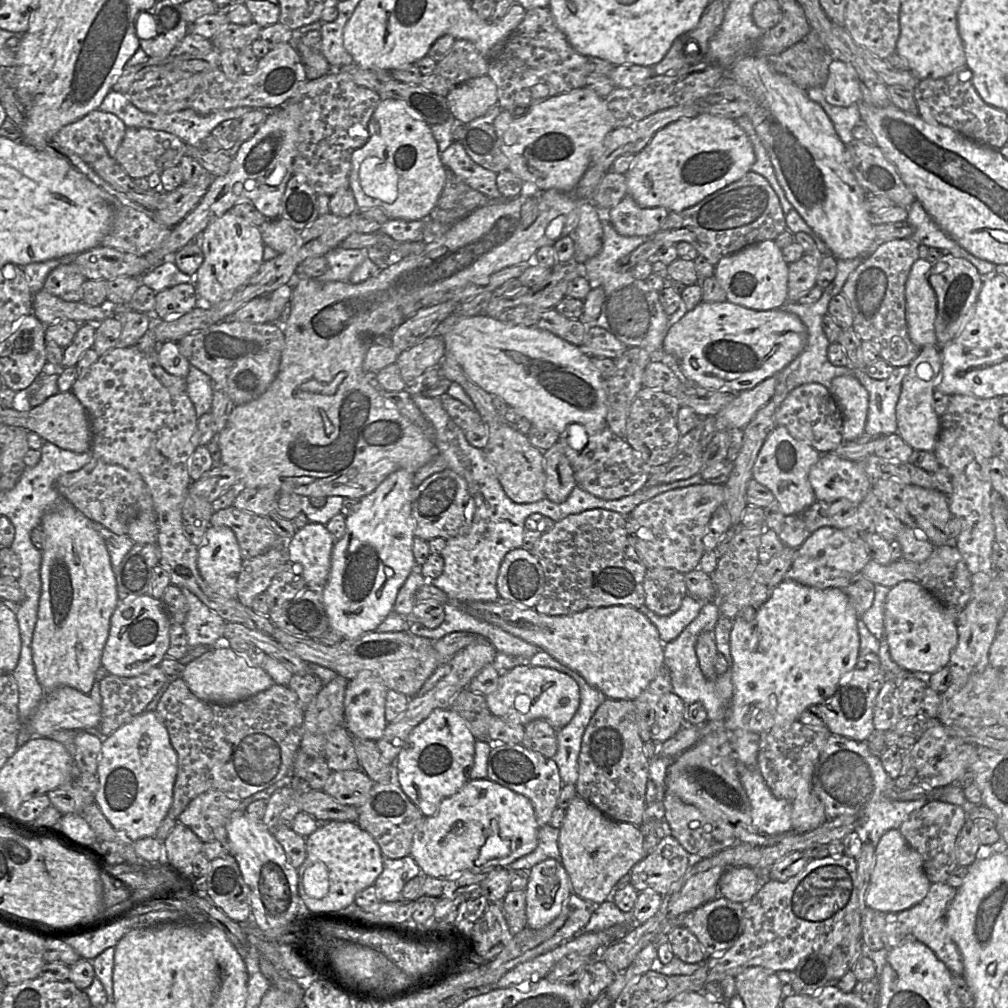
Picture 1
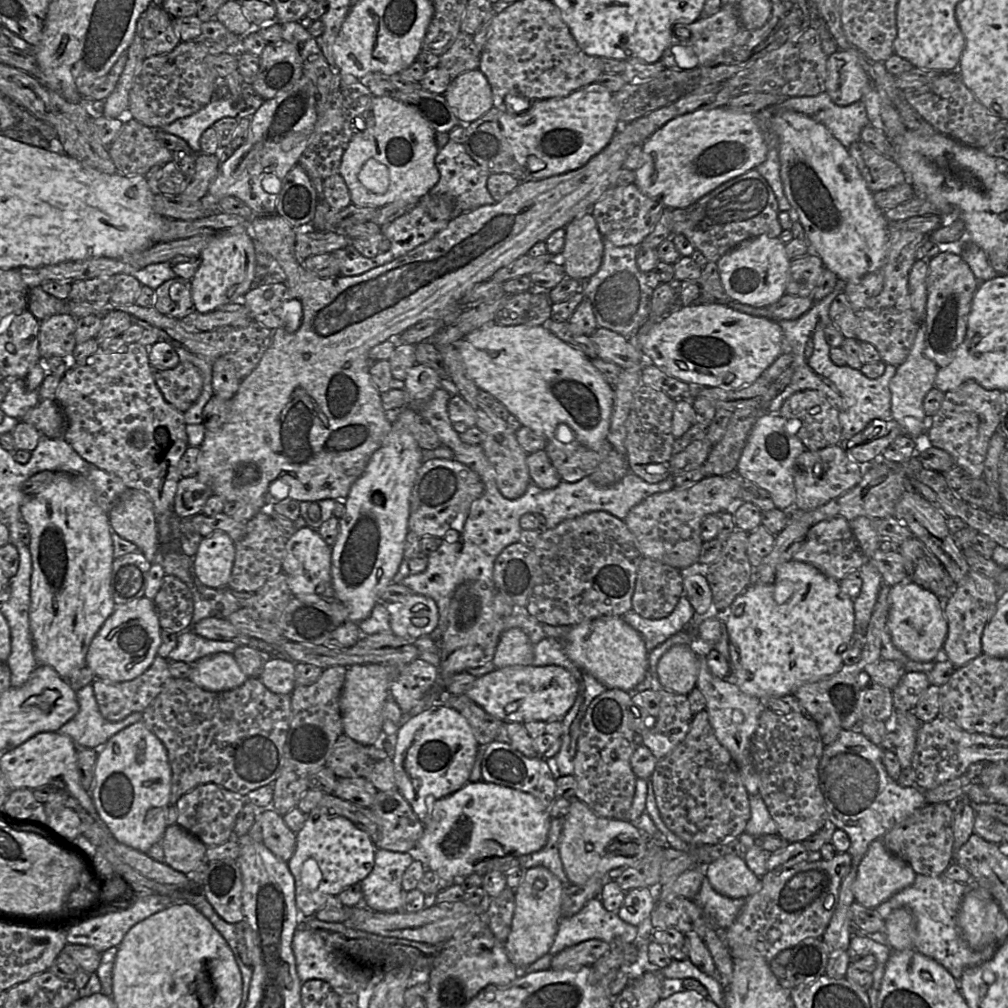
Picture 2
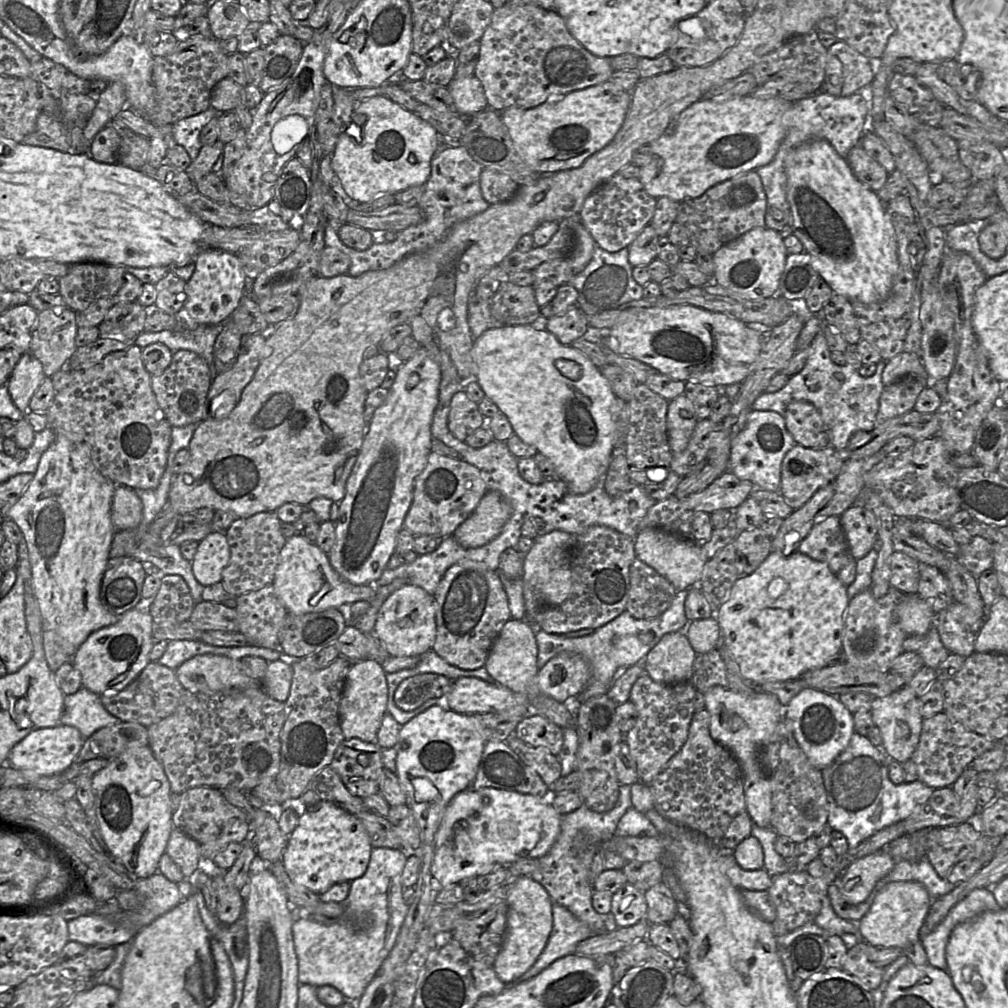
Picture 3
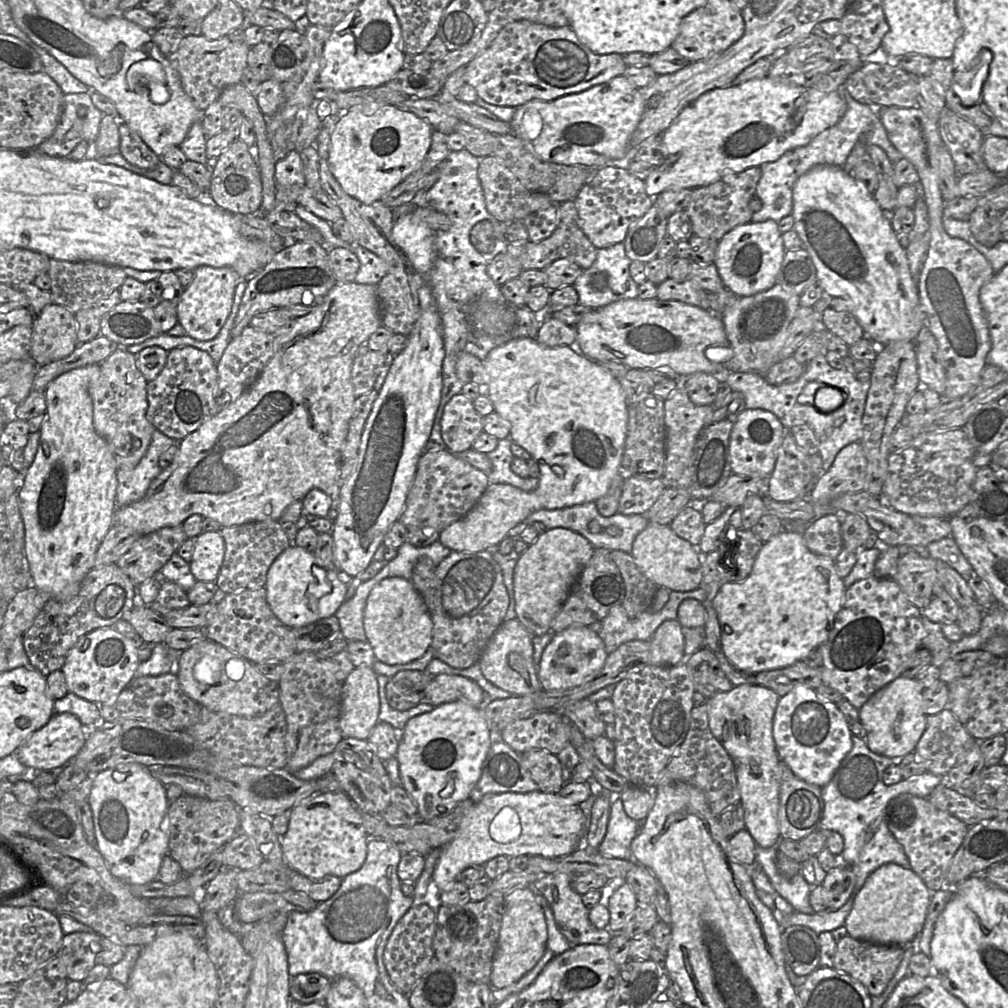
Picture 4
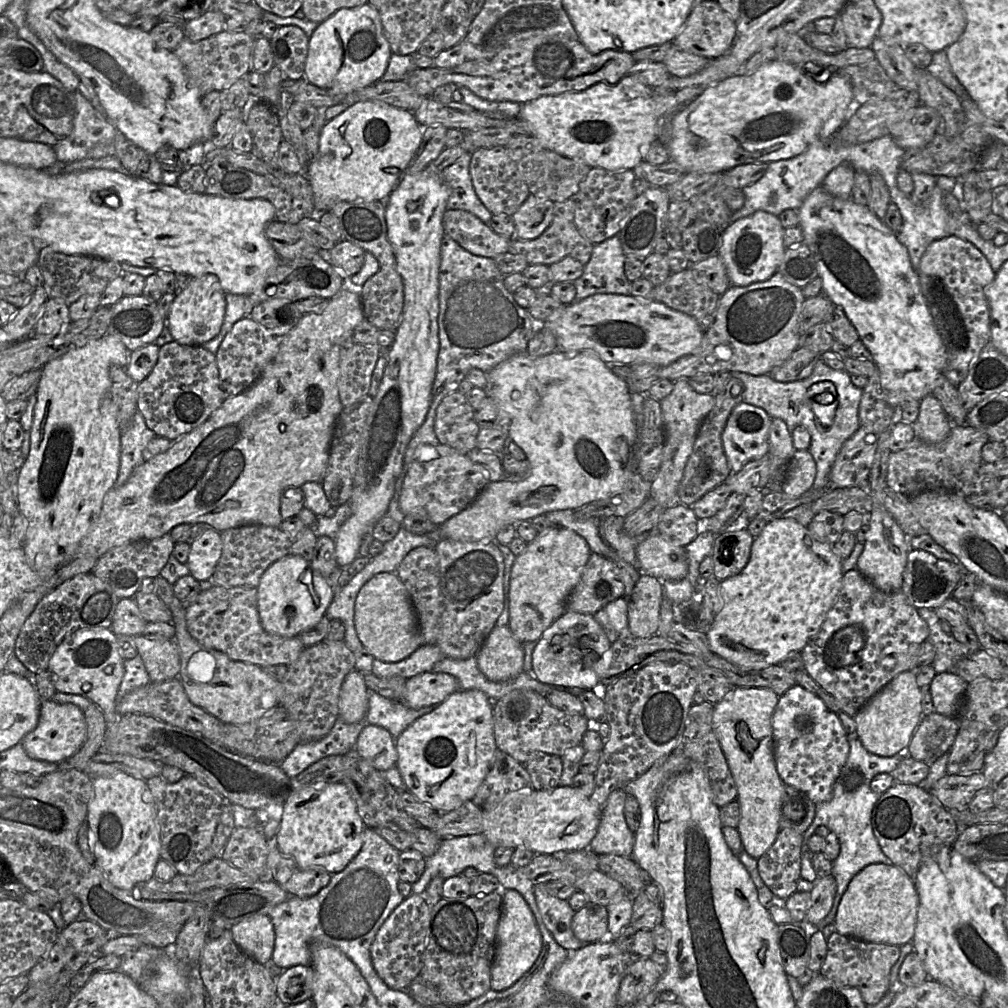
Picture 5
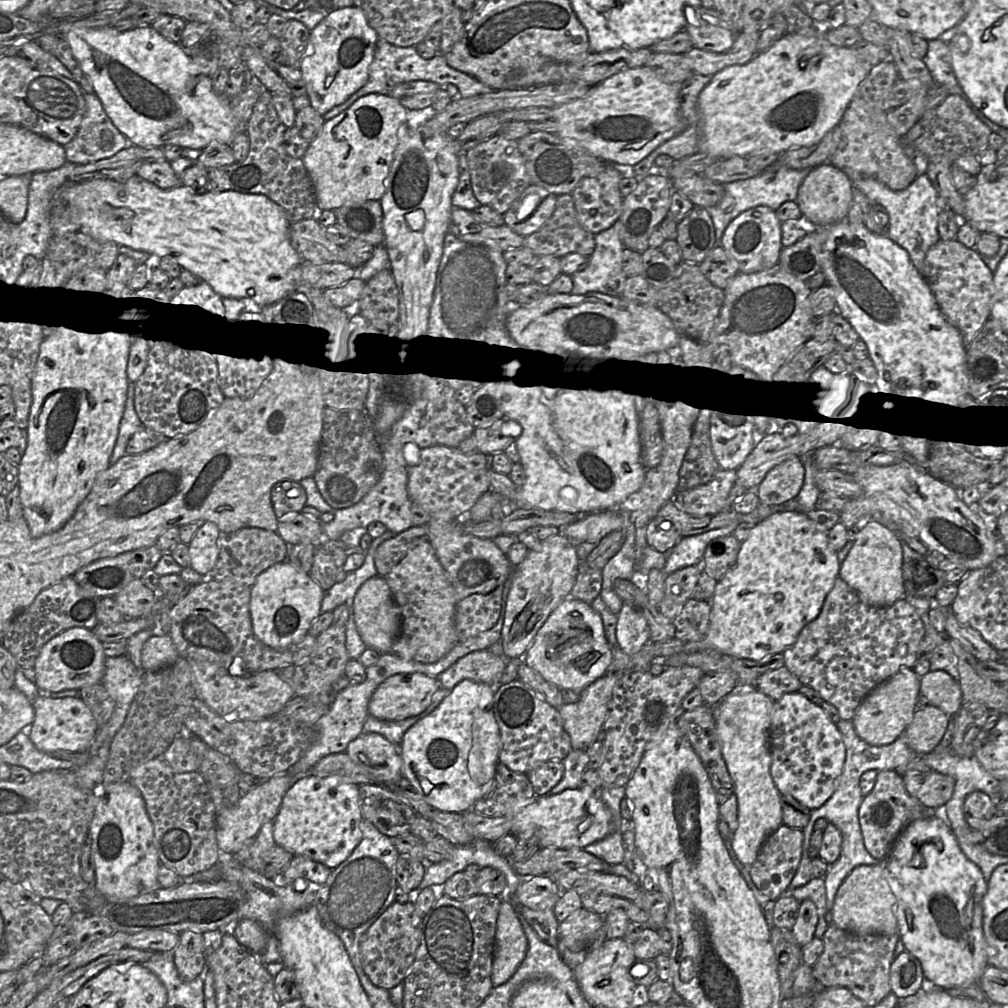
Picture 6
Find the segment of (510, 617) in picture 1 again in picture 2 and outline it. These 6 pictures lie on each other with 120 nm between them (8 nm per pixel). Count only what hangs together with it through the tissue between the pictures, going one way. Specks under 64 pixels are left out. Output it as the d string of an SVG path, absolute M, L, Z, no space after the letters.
M603 616L586 620L572 626L568 635L562 641L566 656L583 672L592 675L606 689L621 689L635 693L635 688L646 677L649 668L649 651L641 634L626 623L622 617Z

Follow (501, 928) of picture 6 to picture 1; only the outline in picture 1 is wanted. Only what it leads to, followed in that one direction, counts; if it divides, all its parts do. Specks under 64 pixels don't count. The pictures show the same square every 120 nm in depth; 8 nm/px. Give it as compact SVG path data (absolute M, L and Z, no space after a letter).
M549 858L534 865L525 889L527 927L539 929L552 922L571 893L568 874L560 861Z

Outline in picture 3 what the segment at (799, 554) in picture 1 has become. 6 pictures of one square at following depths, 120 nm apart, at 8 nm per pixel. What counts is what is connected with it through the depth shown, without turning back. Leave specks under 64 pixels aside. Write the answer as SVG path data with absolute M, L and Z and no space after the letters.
M828 516L815 523L797 551L825 563L834 574L852 558L839 516Z

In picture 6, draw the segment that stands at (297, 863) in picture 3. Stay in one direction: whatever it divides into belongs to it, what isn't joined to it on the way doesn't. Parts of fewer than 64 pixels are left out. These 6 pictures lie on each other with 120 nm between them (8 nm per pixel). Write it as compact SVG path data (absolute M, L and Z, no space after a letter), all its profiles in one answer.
M306 774L286 790L279 811L273 820L273 837L276 845L294 856L306 856L333 870L345 861L362 839L359 785L345 782L340 777L318 777Z

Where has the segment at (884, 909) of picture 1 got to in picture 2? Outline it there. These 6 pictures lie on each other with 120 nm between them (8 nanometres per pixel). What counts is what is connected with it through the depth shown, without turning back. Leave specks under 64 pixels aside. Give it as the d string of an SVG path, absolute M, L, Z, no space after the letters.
M876 839L857 868L857 875L852 885L855 901L867 908L875 909L899 891L909 887L915 881L917 873L904 860L892 854L884 845L883 839Z

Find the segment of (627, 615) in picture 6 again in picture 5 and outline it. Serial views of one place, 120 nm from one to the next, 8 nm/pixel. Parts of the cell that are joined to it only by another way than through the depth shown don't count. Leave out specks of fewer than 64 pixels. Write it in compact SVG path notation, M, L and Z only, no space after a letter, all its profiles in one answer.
M642 574L631 595L627 597L629 635L648 638L657 633L663 598L662 581Z

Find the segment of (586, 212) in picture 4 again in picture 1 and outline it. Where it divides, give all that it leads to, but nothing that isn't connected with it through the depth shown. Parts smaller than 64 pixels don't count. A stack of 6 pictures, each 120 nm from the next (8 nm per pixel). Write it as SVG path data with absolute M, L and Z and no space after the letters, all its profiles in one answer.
M626 195L609 210L609 221L622 236L652 237L664 224L669 213L663 207L643 208Z

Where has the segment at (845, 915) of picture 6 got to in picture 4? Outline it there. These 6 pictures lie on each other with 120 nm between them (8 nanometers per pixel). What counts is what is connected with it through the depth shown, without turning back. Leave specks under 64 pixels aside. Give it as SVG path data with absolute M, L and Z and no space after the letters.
M893 863L884 864L868 877L863 887L856 894L844 927L850 937L858 940L880 945L904 945L911 943L913 948L917 948L916 946L920 940L921 931L930 906L930 892L921 878L912 869Z

